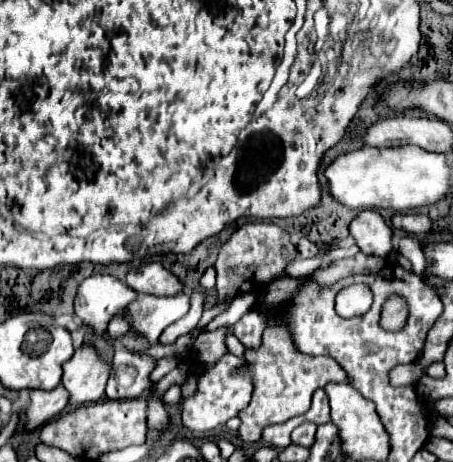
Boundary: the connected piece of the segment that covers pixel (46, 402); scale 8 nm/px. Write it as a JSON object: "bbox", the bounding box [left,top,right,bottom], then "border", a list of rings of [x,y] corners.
{"bbox":[27,384,67,430],"border":[[[59,384],[55,390],[31,390],[31,404],[27,408],[27,428],[33,430],[59,416],[67,408],[67,390]]]}

